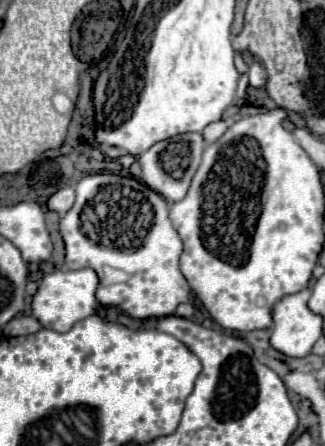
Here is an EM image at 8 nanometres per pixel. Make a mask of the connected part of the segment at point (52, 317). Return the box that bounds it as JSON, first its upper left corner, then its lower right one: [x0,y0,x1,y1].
[33,268,97,332]

